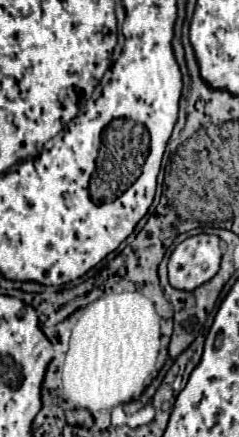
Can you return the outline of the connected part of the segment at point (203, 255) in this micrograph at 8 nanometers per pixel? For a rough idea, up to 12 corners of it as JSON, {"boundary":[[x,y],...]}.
{"boundary":[[191,236],[169,258],[169,282],[193,290],[217,274],[219,236]]}

